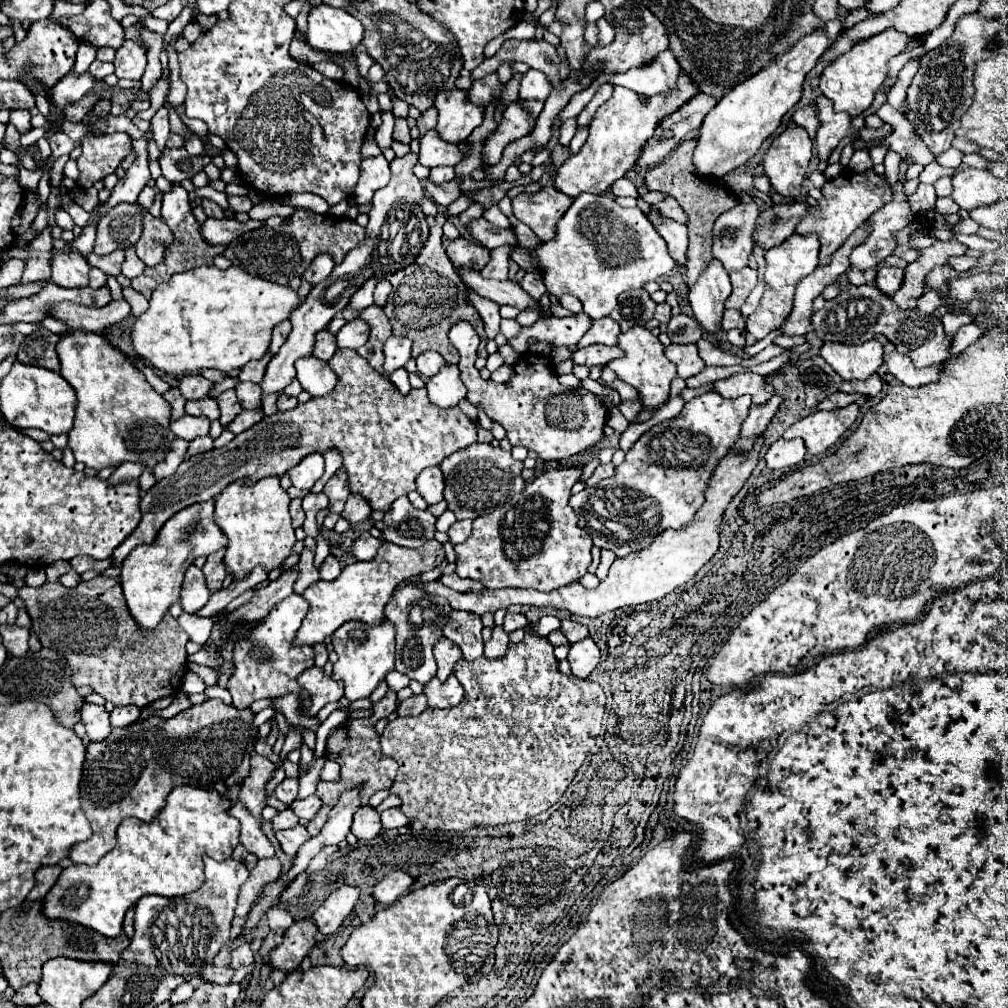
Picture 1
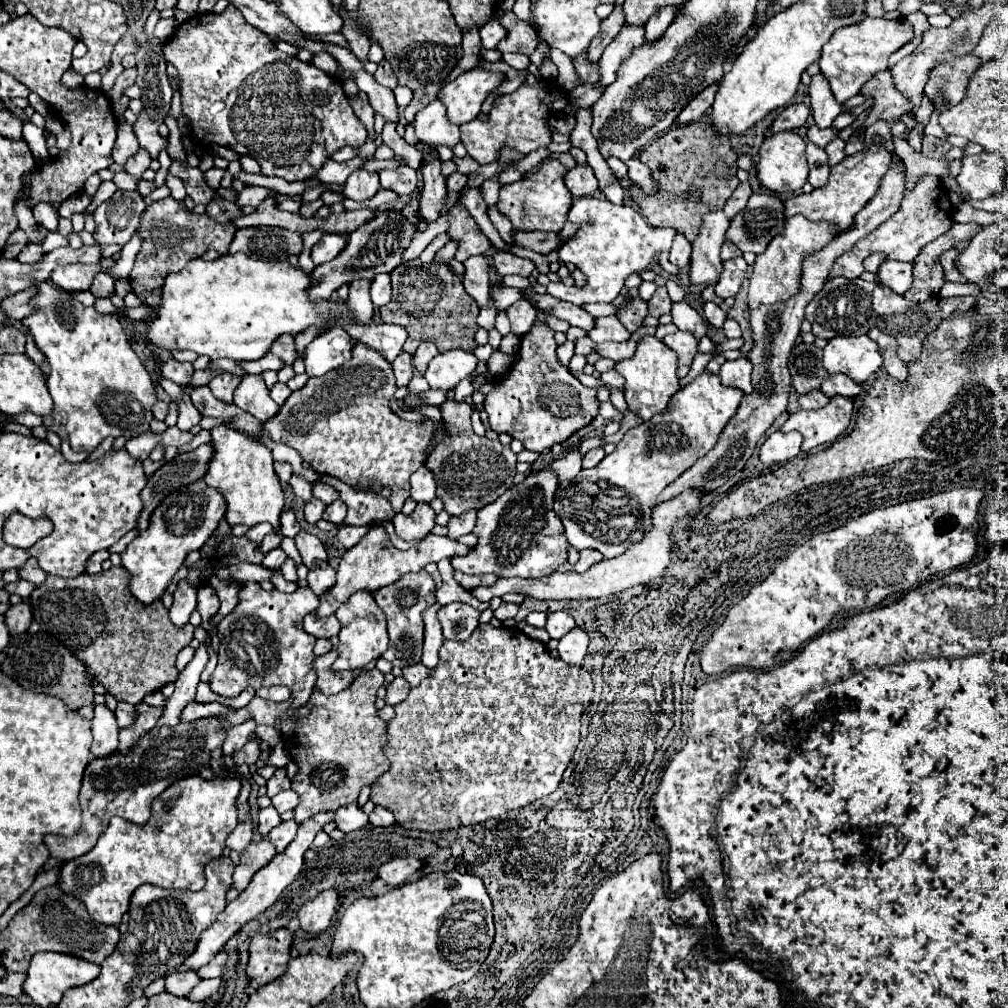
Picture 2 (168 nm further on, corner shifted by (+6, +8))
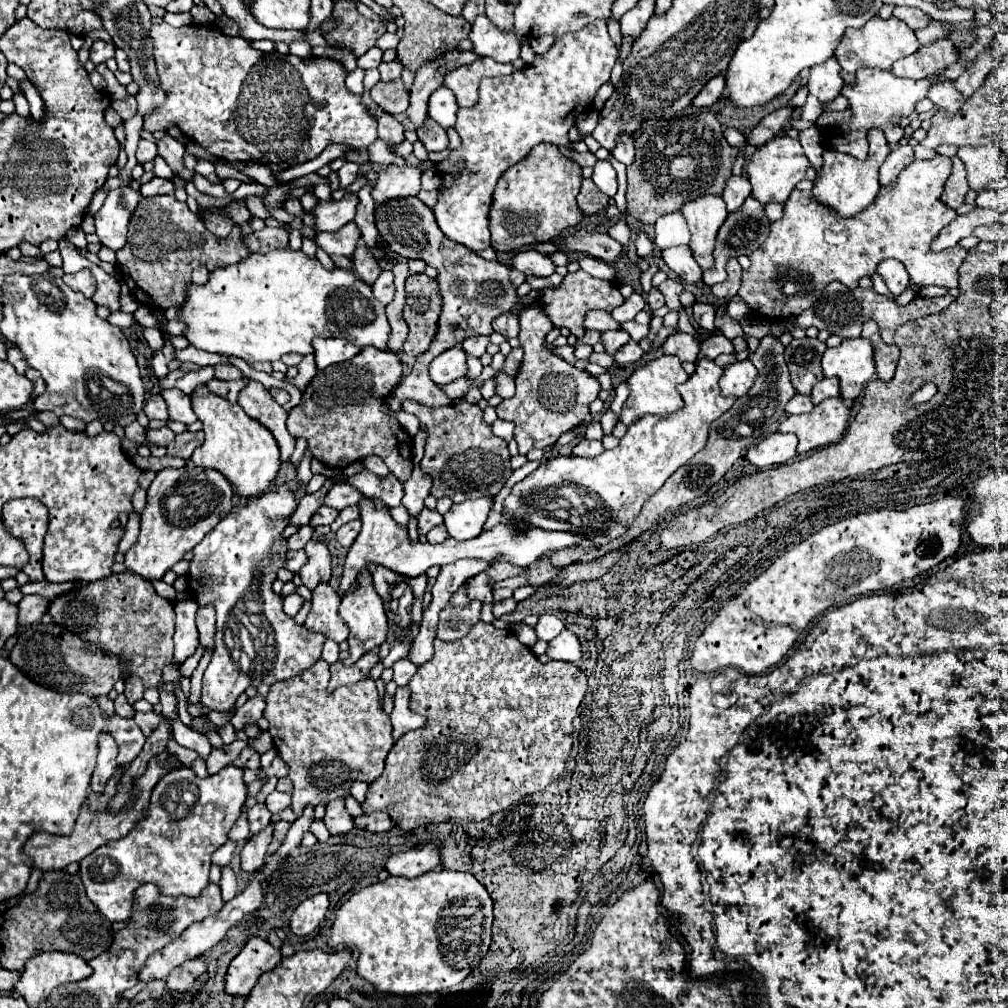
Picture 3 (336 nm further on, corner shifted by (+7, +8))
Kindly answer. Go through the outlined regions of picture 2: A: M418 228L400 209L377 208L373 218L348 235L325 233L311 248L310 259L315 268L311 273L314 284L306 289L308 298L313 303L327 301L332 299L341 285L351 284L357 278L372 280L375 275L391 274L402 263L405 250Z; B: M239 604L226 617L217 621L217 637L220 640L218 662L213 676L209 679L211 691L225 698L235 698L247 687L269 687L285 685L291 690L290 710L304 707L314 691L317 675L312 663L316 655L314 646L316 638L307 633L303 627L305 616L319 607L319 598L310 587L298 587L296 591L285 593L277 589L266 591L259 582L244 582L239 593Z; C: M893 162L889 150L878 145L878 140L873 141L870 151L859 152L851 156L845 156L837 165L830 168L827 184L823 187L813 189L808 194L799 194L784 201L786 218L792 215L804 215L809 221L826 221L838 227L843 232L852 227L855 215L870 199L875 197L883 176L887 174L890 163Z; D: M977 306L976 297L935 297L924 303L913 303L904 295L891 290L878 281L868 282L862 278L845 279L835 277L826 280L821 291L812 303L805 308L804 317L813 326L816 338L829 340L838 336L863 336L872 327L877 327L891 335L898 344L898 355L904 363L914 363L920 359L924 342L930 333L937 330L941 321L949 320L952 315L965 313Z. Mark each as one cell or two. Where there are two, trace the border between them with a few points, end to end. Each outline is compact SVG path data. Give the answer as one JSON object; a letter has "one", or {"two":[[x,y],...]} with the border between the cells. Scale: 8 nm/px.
{"A":{"two":[[347,235],[345,245],[331,260],[315,266]]},"B":"one","C":"one","D":"one"}

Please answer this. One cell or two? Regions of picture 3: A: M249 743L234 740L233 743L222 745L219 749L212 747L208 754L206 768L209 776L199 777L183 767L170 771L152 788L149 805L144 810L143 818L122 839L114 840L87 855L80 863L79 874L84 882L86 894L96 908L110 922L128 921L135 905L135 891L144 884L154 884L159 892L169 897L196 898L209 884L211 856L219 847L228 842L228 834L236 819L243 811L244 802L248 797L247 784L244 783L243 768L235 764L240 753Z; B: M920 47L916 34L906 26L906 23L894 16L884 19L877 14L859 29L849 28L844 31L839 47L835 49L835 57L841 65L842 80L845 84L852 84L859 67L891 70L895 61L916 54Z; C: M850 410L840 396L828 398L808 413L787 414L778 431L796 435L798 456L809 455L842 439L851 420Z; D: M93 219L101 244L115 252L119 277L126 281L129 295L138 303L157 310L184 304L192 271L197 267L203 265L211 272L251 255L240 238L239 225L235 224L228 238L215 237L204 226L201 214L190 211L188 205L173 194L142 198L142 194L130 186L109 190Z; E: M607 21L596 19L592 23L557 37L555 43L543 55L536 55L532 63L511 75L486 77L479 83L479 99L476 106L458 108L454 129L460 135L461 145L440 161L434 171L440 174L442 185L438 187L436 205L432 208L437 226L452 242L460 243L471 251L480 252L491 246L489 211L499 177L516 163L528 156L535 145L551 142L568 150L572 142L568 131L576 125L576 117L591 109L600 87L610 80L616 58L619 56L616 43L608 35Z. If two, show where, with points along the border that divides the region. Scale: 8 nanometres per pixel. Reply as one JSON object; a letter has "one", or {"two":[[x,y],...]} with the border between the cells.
{"A":{"two":[[234,764],[226,764],[218,772],[209,775]]},"B":"one","C":"one","D":{"two":[[142,198],[135,206],[127,222],[126,241],[115,252]]},"E":"one"}

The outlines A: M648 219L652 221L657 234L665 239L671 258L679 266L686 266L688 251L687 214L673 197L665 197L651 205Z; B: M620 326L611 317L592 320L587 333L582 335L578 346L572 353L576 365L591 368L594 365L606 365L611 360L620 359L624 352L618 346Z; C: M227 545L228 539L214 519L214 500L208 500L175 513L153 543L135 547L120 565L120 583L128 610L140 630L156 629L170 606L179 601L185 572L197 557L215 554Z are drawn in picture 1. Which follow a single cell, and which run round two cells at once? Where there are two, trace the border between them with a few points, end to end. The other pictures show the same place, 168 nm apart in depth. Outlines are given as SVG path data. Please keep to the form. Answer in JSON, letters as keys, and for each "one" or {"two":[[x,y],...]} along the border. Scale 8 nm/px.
{"A":{"two":[[651,210],[657,211],[664,217],[685,225]]},"B":{"two":[[617,346],[595,343],[577,347]]},"C":"one"}

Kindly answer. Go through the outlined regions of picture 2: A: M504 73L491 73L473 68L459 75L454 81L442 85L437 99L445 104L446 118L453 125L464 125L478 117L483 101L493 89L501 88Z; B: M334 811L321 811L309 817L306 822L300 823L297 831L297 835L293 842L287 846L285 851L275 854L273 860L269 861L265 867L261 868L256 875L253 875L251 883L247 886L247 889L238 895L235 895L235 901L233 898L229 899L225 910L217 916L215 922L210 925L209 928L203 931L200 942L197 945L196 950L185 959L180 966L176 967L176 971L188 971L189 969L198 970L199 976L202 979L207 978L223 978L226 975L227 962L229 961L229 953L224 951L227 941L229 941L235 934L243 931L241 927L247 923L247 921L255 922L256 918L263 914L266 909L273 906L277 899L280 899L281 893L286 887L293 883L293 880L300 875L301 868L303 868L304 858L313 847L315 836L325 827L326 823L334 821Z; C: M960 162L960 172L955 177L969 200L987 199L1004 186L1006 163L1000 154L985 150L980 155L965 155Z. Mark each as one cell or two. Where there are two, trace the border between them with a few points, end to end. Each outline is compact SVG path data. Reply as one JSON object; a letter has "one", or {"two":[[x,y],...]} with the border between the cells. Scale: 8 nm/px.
{"A":"one","B":{"two":[[222,950],[209,960],[197,969]]},"C":"one"}

